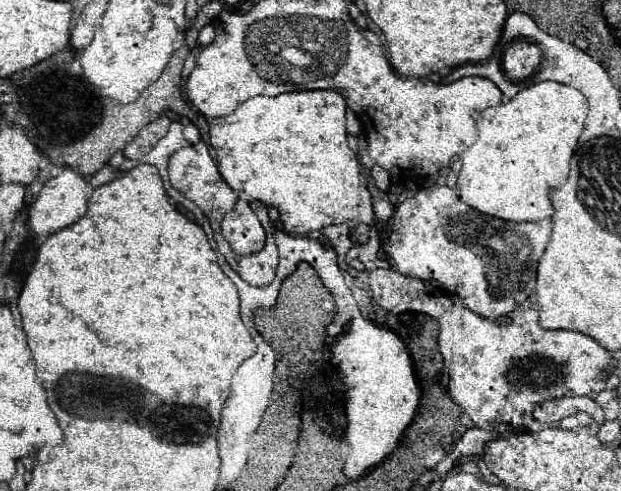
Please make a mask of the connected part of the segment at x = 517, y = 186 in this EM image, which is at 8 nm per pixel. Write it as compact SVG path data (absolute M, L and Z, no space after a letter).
M539 82L529 88L523 88L513 98L491 106L479 114L475 126L479 130L477 140L463 152L461 170L457 174L459 198L469 208L475 208L483 214L497 216L501 220L543 220L553 214L549 204L549 190L563 186L569 174L569 160L573 156L573 146L581 134L583 122L587 118L587 100L585 96L571 86L557 82Z

